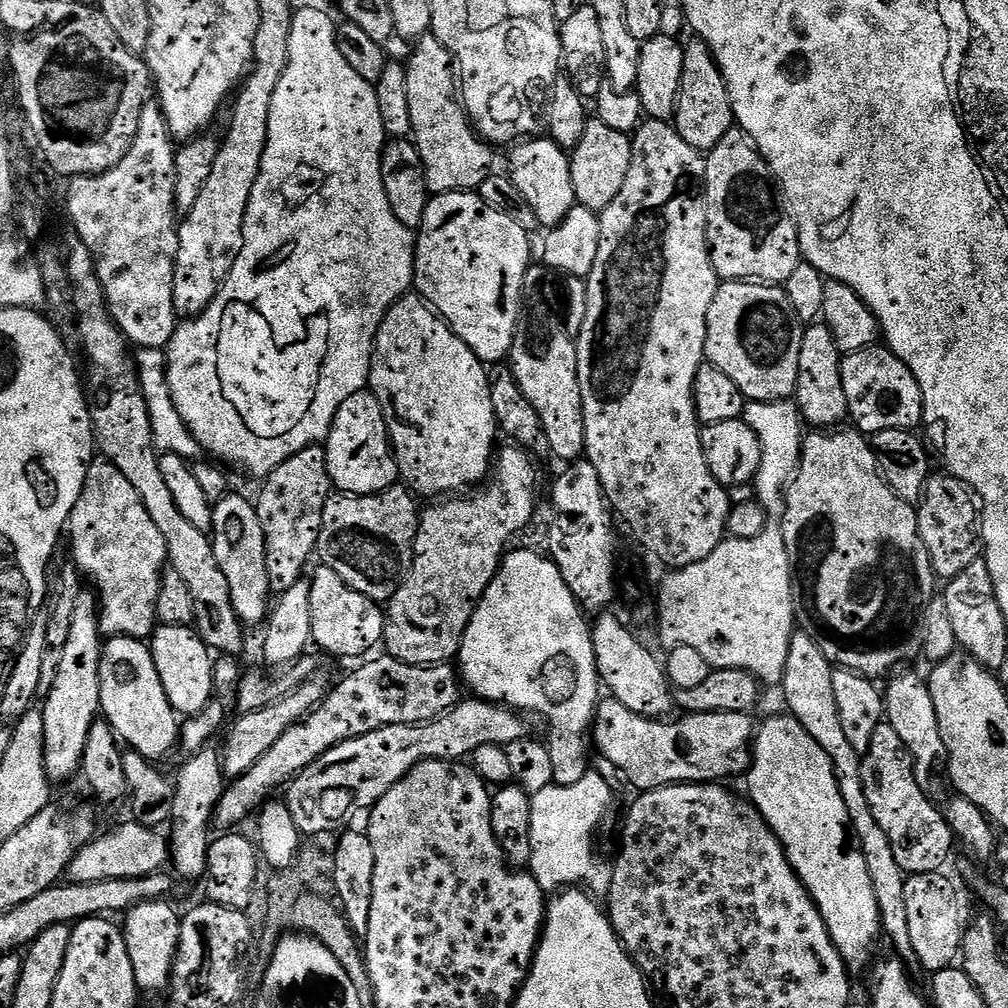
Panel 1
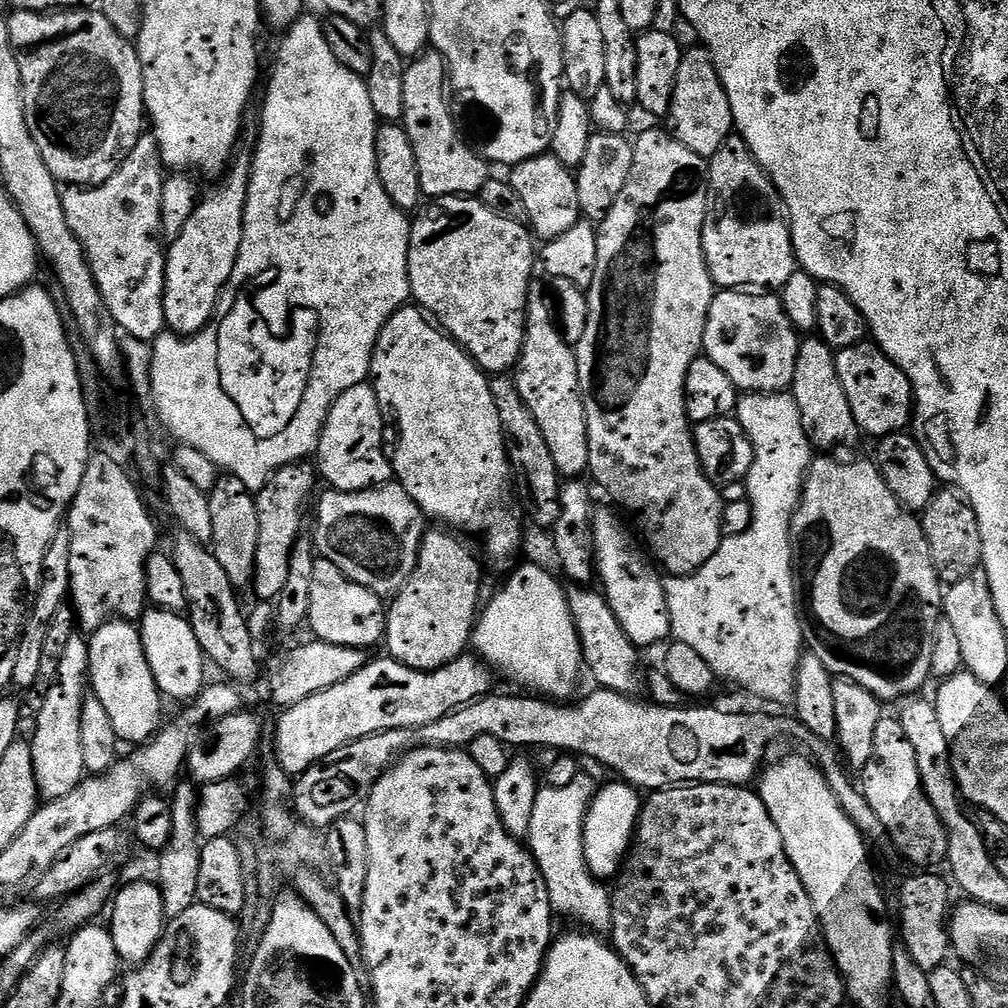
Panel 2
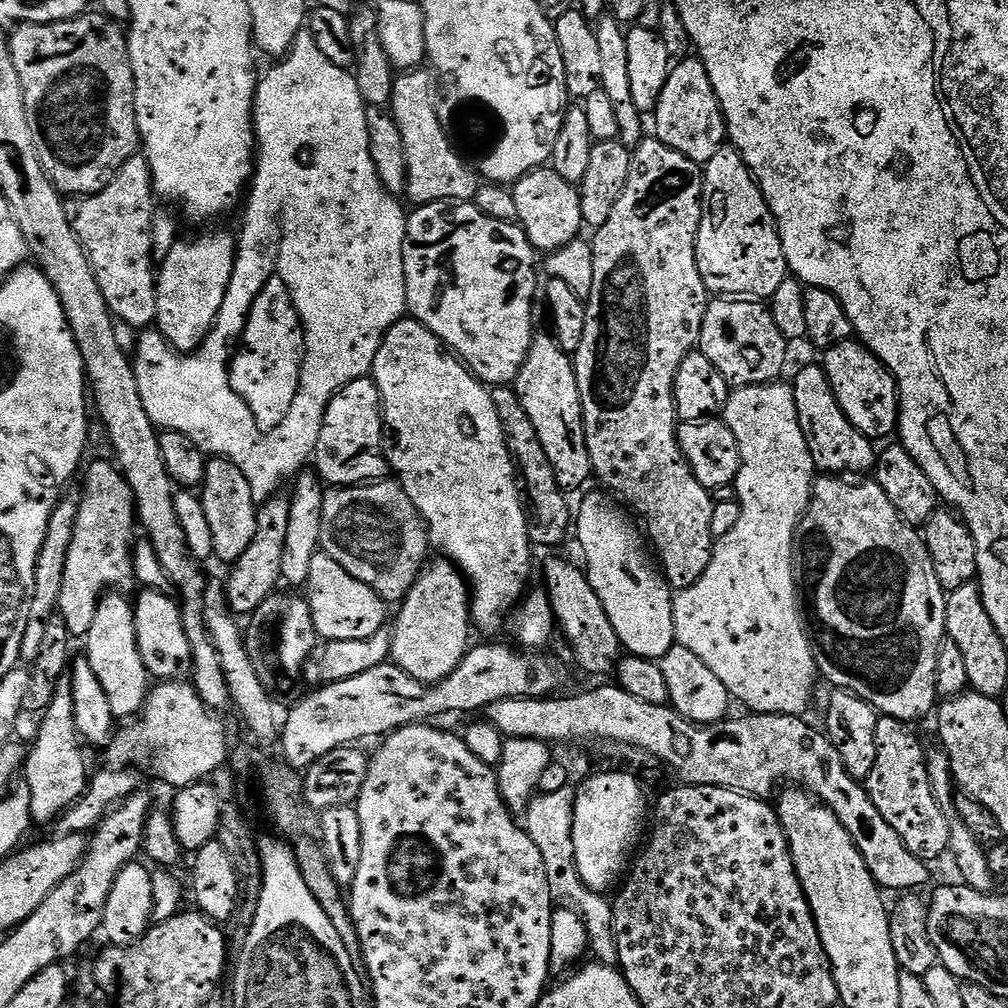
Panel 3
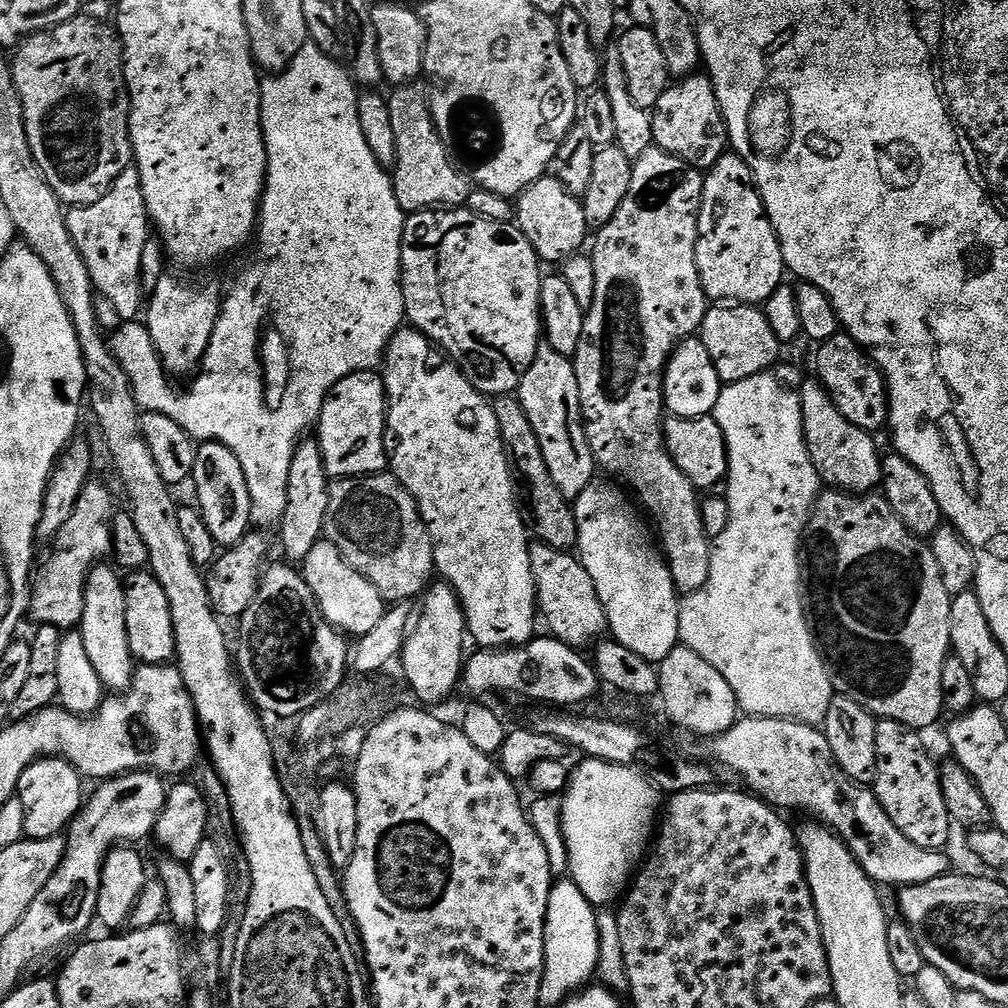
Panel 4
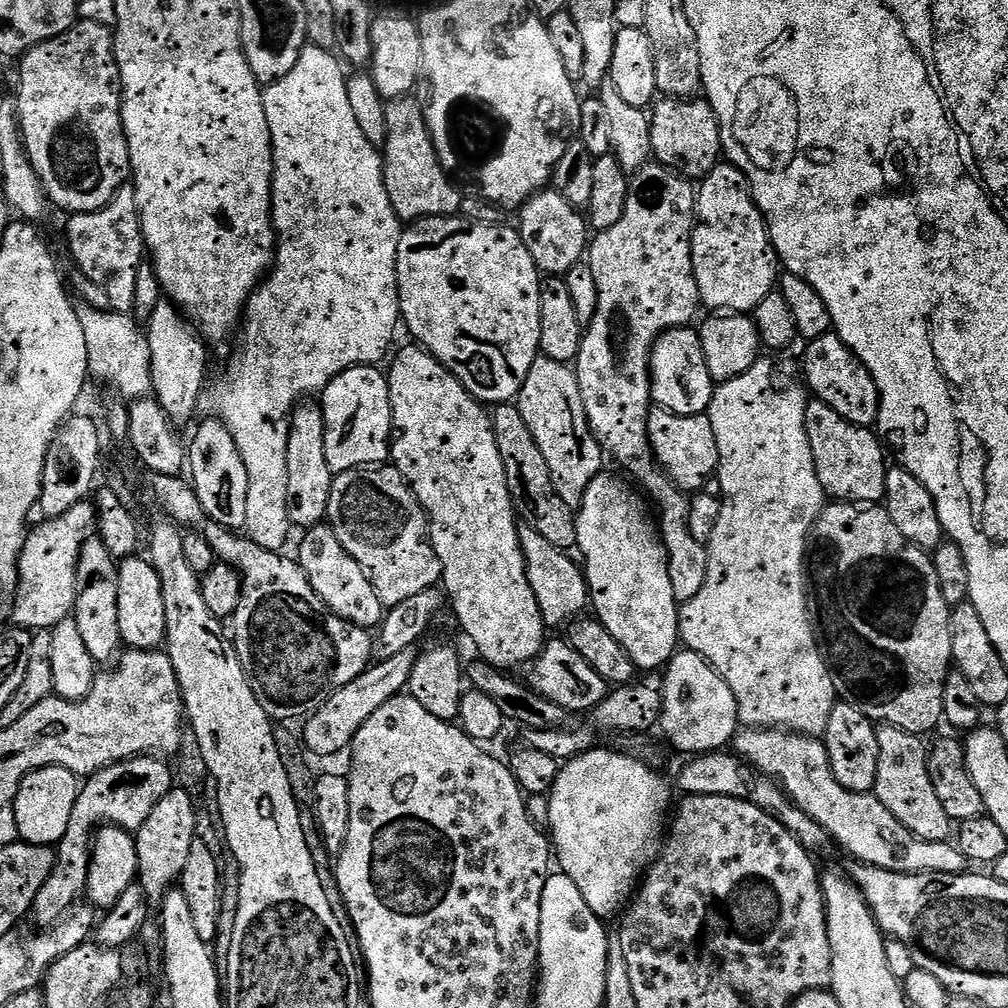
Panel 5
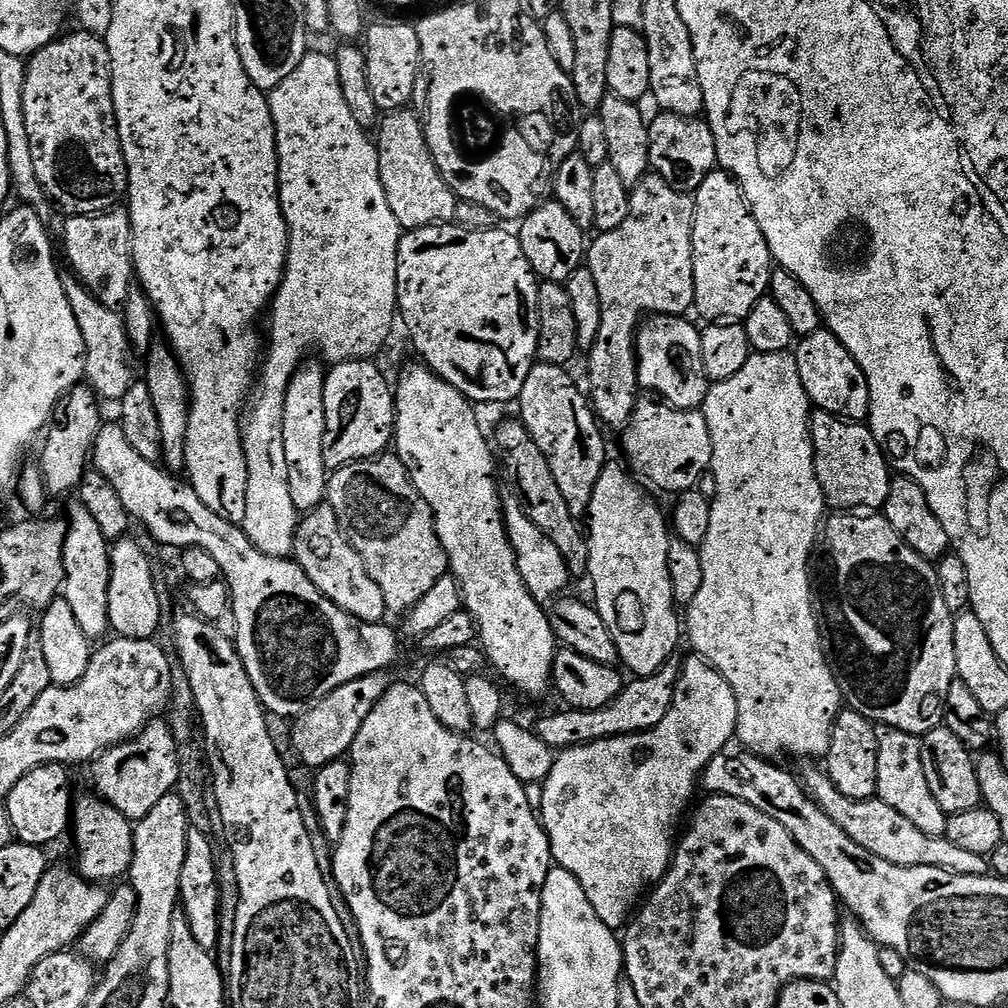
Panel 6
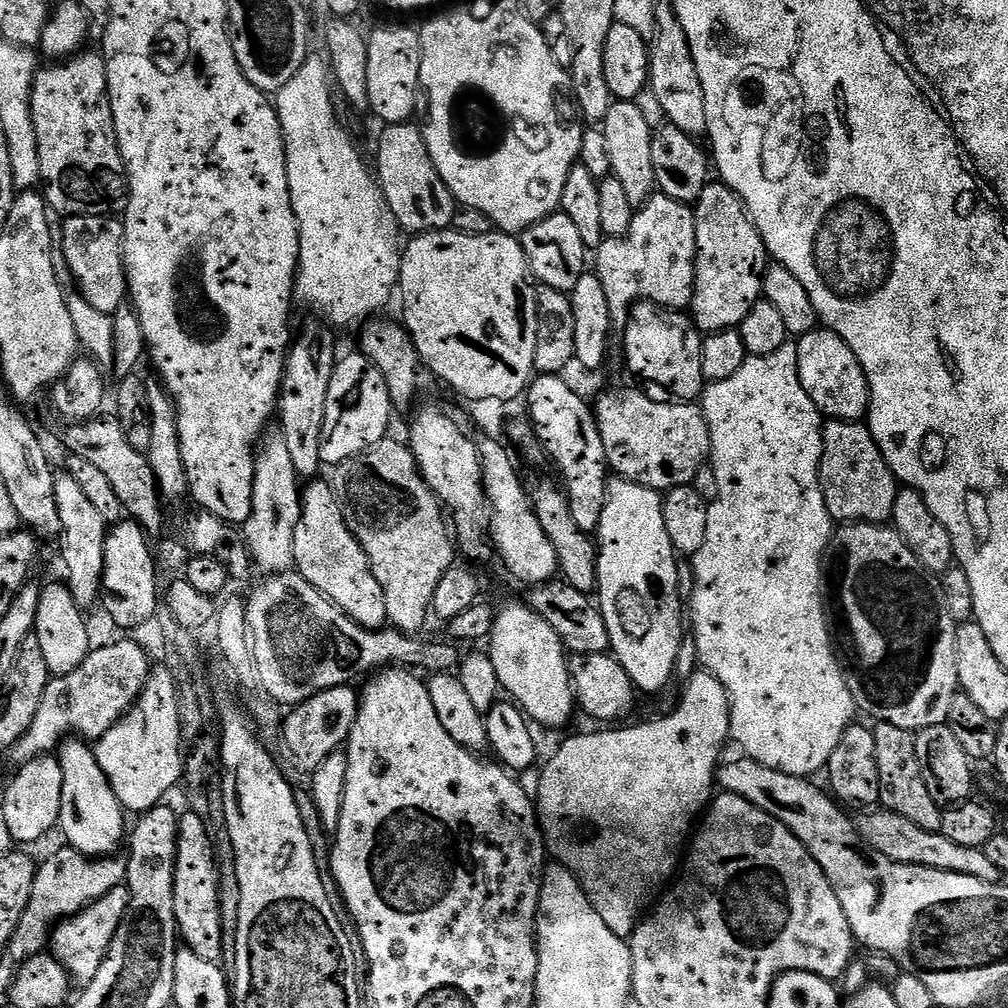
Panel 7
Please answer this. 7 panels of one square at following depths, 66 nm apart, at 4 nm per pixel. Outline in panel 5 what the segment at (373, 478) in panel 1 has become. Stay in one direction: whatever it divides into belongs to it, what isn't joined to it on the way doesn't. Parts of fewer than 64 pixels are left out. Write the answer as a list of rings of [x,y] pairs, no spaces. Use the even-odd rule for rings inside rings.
[[[359,364],[356,368],[338,374],[324,387],[322,407],[326,422],[326,462],[330,462],[330,470],[333,474],[355,468],[380,466],[389,459],[390,445],[394,439],[392,403],[387,375],[383,371],[379,372],[380,370],[376,366]]]

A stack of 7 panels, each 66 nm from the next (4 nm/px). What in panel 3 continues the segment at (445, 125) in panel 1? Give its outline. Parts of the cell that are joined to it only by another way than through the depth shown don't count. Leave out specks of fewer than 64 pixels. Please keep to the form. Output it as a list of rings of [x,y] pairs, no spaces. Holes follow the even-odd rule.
[[[401,71],[396,77],[390,105],[394,122],[402,134],[402,146],[406,146],[407,199],[412,199],[411,203],[416,206],[475,201],[477,173],[469,161],[468,165],[459,156],[461,153],[457,145],[442,126],[438,107],[438,80],[431,71],[424,71]]]

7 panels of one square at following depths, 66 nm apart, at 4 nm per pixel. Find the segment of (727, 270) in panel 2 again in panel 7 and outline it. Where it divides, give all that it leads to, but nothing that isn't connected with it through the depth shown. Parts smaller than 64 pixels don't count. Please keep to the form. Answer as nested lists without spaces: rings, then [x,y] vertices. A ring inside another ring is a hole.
[[[710,182],[702,190],[694,205],[696,214],[696,289],[692,295],[690,315],[701,333],[721,332],[724,328],[736,328],[750,314],[750,310],[762,299],[764,270],[770,263],[766,245],[760,237],[760,229],[752,225],[752,217],[744,208],[744,202],[724,182]]]

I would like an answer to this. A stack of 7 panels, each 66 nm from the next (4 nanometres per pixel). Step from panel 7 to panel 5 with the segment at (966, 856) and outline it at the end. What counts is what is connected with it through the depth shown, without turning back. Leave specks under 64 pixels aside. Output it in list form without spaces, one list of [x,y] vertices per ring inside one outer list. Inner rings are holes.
[[[745,727],[737,731],[734,737],[734,752],[741,760],[746,760],[752,767],[757,768],[762,775],[775,780],[784,789],[784,793],[792,799],[792,803],[799,806],[806,814],[810,814],[810,818],[814,818],[835,843],[837,840],[853,856],[851,858],[853,861],[906,874],[922,874],[923,872],[960,874],[967,869],[964,867],[969,867],[970,862],[961,854],[955,843],[926,842],[910,834],[910,830],[906,830],[906,826],[902,826],[902,822],[898,822],[898,818],[894,818],[894,814],[890,814],[890,810],[882,806],[882,802],[875,794],[846,790],[846,786],[842,786],[842,782],[834,778],[834,770],[830,766],[830,754],[826,750],[823,739],[803,736],[801,732],[791,730]]]

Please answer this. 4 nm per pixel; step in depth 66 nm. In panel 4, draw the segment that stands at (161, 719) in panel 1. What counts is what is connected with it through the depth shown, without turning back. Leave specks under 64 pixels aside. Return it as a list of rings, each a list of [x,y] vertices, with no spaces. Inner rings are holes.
[[[101,562],[88,571],[83,596],[83,614],[78,625],[79,634],[94,670],[104,687],[119,694],[132,686],[134,661],[126,634],[126,584],[121,573],[111,563]]]

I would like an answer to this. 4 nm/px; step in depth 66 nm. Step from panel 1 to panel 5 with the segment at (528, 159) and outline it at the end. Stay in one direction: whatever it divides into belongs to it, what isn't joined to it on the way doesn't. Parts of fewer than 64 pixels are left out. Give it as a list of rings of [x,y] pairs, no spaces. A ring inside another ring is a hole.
[[[555,190],[537,192],[524,207],[519,209],[518,231],[530,258],[534,258],[541,273],[549,276],[564,276],[571,268],[585,259],[590,244],[590,229],[581,209],[574,207]]]

